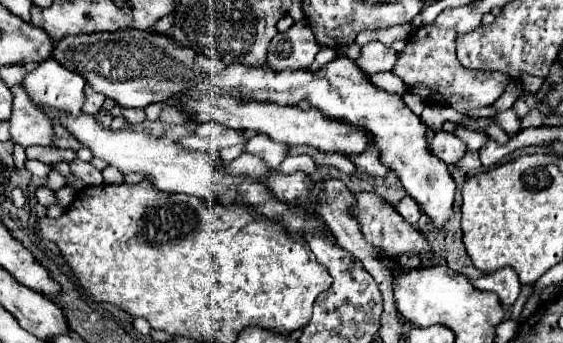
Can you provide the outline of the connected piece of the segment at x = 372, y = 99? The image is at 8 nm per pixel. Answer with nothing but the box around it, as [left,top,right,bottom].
[52,30,456,226]

